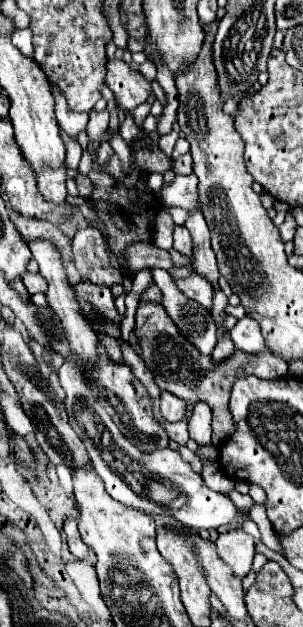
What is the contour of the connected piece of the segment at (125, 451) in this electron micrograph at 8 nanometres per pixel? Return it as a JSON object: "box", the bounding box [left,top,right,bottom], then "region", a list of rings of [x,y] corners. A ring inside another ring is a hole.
{"box":[29,240,261,542],"region":[[[35,240],[29,244],[29,248],[33,252],[33,258],[39,264],[41,276],[47,280],[47,286],[49,286],[45,292],[47,302],[53,308],[53,312],[57,314],[57,318],[61,320],[63,332],[65,332],[65,338],[67,338],[69,350],[71,350],[71,358],[67,358],[65,364],[57,370],[59,382],[67,394],[63,404],[65,404],[65,410],[69,416],[69,424],[81,436],[81,440],[87,448],[87,454],[93,462],[93,468],[99,474],[99,478],[103,480],[109,496],[123,504],[129,504],[133,508],[141,508],[147,514],[169,514],[195,532],[201,528],[205,528],[205,530],[219,528],[219,526],[231,524],[237,518],[243,518],[243,524],[239,528],[245,534],[253,536],[255,542],[259,542],[261,534],[257,530],[257,524],[249,516],[241,516],[239,510],[235,508],[235,504],[225,494],[209,490],[203,484],[201,476],[187,462],[183,462],[183,458],[177,450],[161,448],[161,450],[147,454],[147,452],[141,452],[139,448],[135,448],[133,444],[129,444],[129,440],[125,440],[123,432],[117,428],[117,424],[113,424],[113,418],[105,412],[105,408],[101,408],[101,404],[97,402],[97,398],[93,396],[93,392],[89,388],[89,378],[85,374],[87,374],[87,366],[93,366],[93,362],[97,360],[97,342],[99,340],[97,340],[97,334],[93,332],[93,328],[81,316],[81,308],[75,300],[75,292],[67,284],[61,256],[59,256],[57,248],[47,240]]]}

